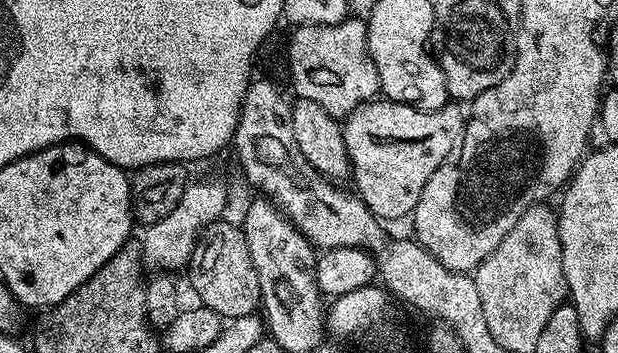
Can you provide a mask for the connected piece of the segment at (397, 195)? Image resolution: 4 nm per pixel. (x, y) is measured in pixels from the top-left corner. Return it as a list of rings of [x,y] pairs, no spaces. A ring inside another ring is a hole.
[[[376,97],[346,116],[342,128],[351,158],[350,178],[355,179],[354,190],[376,219],[403,219],[414,212],[425,181],[452,158],[462,140],[465,111],[459,107],[458,102],[448,101],[436,111],[422,111]]]

